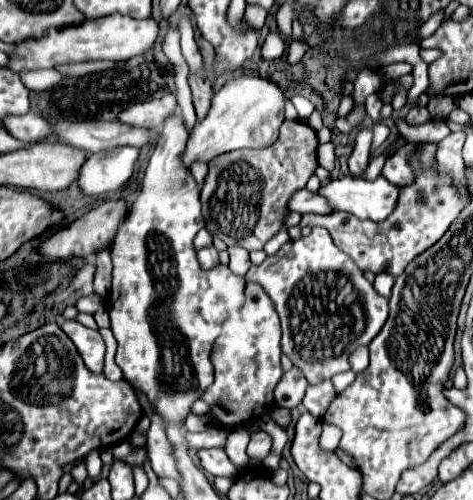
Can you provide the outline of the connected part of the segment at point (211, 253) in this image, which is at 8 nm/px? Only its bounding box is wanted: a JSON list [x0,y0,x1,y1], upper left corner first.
[198,247,218,269]

